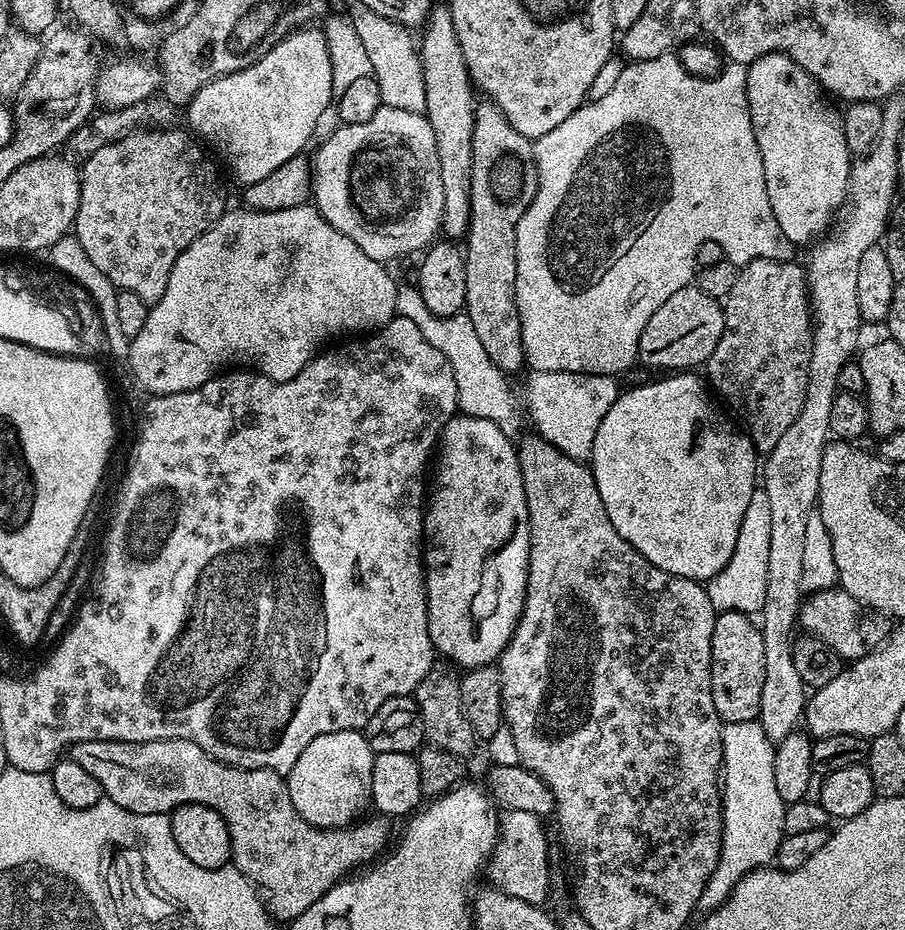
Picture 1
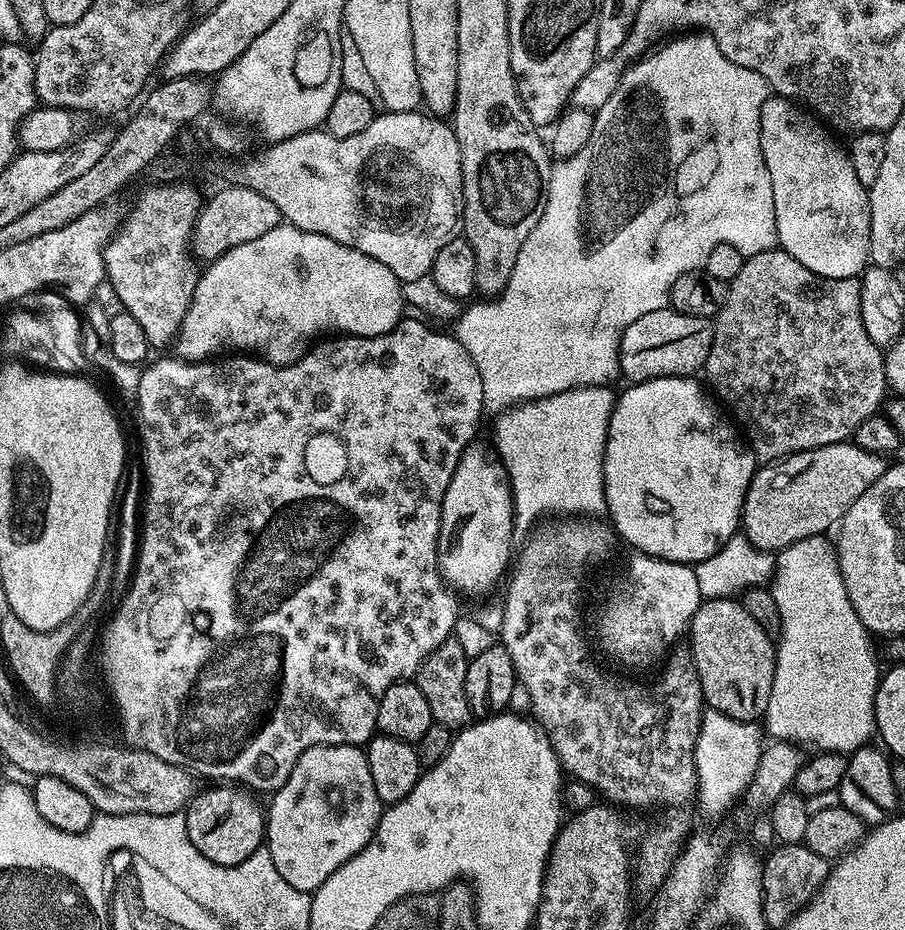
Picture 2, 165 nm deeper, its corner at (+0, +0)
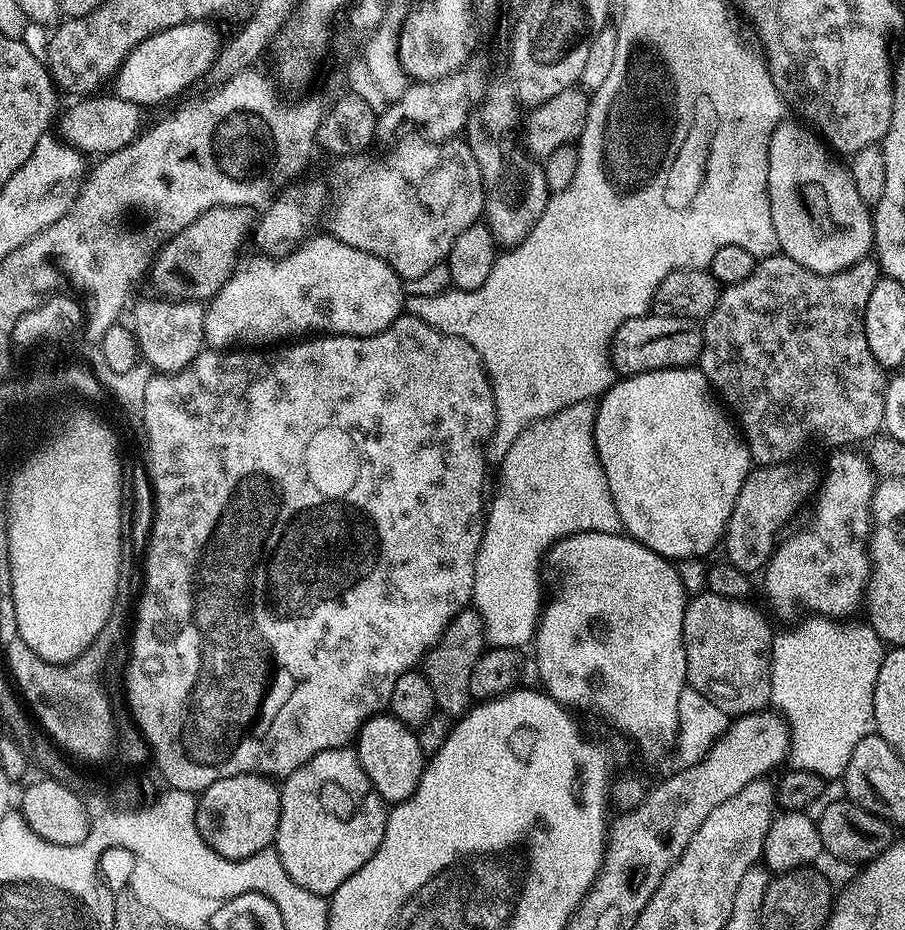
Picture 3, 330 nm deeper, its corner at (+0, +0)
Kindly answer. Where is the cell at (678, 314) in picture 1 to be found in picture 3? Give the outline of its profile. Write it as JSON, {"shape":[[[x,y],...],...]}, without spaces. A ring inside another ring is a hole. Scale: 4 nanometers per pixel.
{"shape":[[[649,314],[630,318],[622,322],[622,326],[618,326],[612,339],[610,355],[615,375],[627,378],[663,368],[686,368],[695,365],[700,359],[703,345],[704,333],[697,321]]]}

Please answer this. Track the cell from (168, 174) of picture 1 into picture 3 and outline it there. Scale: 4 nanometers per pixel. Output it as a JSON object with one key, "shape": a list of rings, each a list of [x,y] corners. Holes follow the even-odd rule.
{"shape":[[[156,302],[142,304],[136,310],[136,347],[143,363],[160,374],[181,372],[205,347],[205,305],[200,302]]]}

